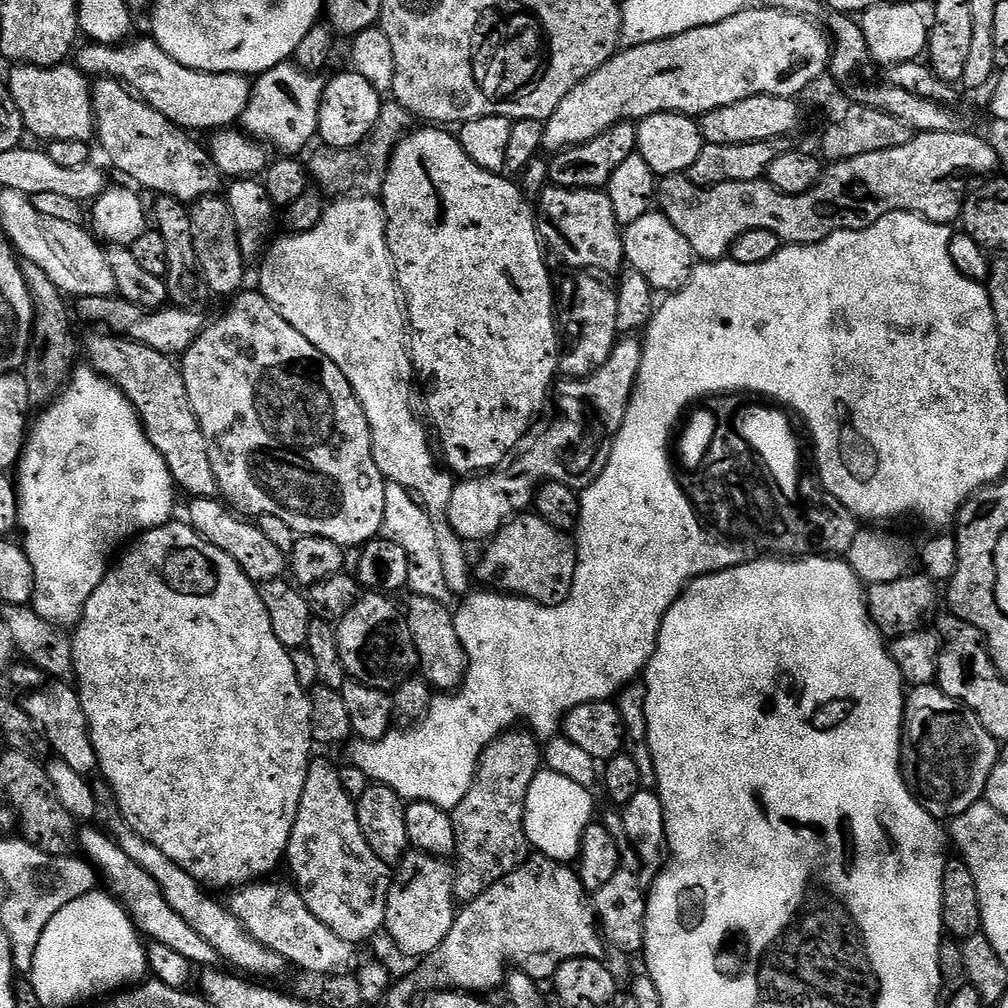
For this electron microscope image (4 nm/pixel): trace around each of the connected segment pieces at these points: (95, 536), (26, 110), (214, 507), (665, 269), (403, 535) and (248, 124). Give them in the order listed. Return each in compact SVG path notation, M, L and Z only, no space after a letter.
M91 366L77 367L63 392L41 412L44 413L37 420L35 417L34 423L27 433L24 455L21 456L18 465L20 477L15 477L14 480L16 498L20 502L20 522L18 528L21 533L24 531L22 547L25 554L30 558L30 566L34 566L36 589L32 595L31 607L35 608L39 616L46 618L50 622L61 626L72 626L79 621L80 616L84 613L84 607L90 598L90 594L94 594L94 590L98 590L98 586L104 581L104 576L117 555L116 548L121 547L120 549L123 549L129 541L147 532L149 528L157 528L169 523L173 519L172 511L176 508L178 489L176 481L172 479L170 470L162 458L162 454L158 454L158 450L149 442L148 435L144 432L144 423L140 421L136 407L128 401L124 391L115 382L108 380L105 376L101 376L95 368Z
M65 62L55 68L39 68L33 64L13 67L6 83L18 110L24 119L25 129L43 142L91 141L96 132L96 111L92 108L92 88L89 77L79 68Z
M197 496L187 502L187 523L191 524L203 540L230 554L230 558L234 558L234 562L242 566L242 570L252 579L253 584L259 586L271 580L281 579L289 571L289 557L282 550L278 550L278 546L274 546L271 538L266 538L266 534L262 534L259 523L241 518L220 498Z
M653 210L642 214L638 222L626 225L622 235L627 267L638 270L638 274L642 274L646 282L650 282L653 290L657 293L671 294L680 292L686 286L686 282L692 277L697 255L690 242L686 242L682 230L678 230L678 226L674 226L674 222L670 222L670 218L663 212Z
M389 481L386 488L386 510L383 511L381 537L395 542L406 551L410 566L408 588L413 595L434 598L449 605L454 594L449 590L443 573L442 558L438 549L437 534L426 508L401 484Z
M285 62L274 66L268 72L261 72L252 85L252 97L246 110L240 115L239 123L243 131L265 146L277 148L280 154L300 154L300 151L318 136L320 126L320 103L324 93L325 81L319 75L303 72L294 62Z

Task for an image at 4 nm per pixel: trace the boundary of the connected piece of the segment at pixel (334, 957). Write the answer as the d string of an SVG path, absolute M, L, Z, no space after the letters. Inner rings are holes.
M268 878L263 882L245 884L231 893L230 910L242 922L242 926L262 946L277 952L289 964L297 964L308 972L335 974L347 969L352 960L354 945L342 942L330 926L318 922L314 914L302 902L300 891L291 883L283 884L277 878Z

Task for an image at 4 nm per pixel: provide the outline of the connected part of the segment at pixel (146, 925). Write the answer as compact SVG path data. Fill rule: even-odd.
M84 826L79 829L79 851L96 869L103 887L124 905L124 909L128 911L128 915L131 916L132 923L136 925L141 937L147 938L153 944L170 946L170 950L182 954L182 958L191 960L193 965L215 965L218 955L214 946L210 942L206 942L206 938L202 938L202 934L198 934L198 930L194 930L190 926L190 922L186 922L170 906L170 902L166 902L164 892L158 886L158 882L145 868L139 868L130 858L130 854L126 854L126 850L122 850L122 846L118 846L107 831L99 832L98 829L90 827L94 826Z

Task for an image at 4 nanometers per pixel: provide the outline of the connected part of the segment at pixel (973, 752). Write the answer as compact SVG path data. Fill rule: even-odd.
M913 687L904 701L904 732L900 736L900 766L912 795L932 816L960 816L984 800L984 791L996 765L998 741L966 707L939 687Z

